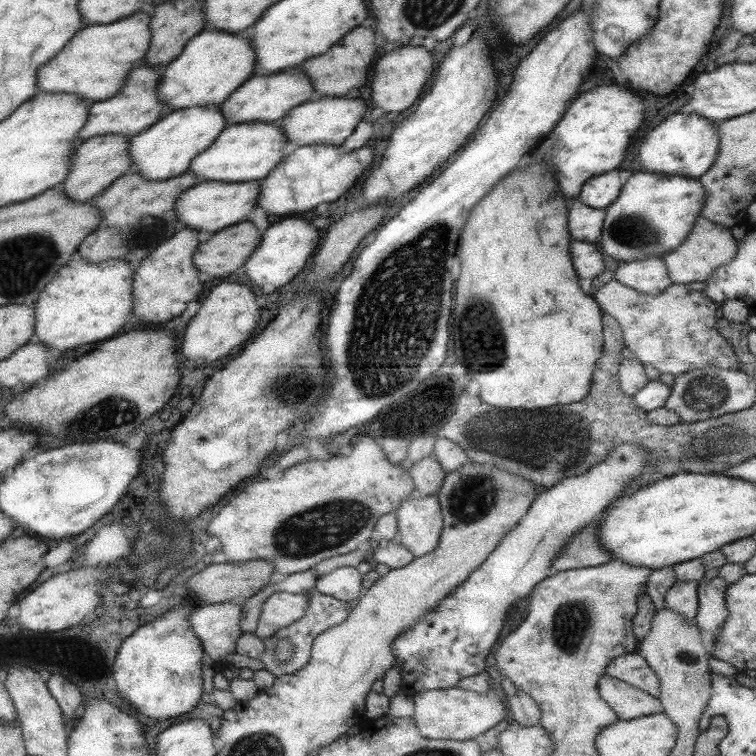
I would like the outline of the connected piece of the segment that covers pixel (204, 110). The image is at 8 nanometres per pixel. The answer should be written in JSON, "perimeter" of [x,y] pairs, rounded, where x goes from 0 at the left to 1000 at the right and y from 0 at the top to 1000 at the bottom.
{"perimeter":[[[292,139],[255,140],[222,147],[193,173],[173,181],[171,200],[176,225],[187,228],[197,239],[228,237],[249,226],[255,209],[270,201],[299,168],[300,159]]]}

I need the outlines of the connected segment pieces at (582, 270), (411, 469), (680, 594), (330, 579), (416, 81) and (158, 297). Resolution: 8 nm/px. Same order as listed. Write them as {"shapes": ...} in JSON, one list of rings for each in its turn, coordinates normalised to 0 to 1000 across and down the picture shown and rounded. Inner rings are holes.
{"shapes":[[[[770,317],[757,320],[757,344],[762,352],[765,365],[770,370],[786,370],[799,360],[798,333],[788,327],[787,321]]],[[[574,602],[540,616],[540,624],[549,640],[549,649],[544,657],[550,659],[577,655],[590,631],[587,619],[582,616],[582,611]]],[[[893,769],[880,786],[880,802],[903,812],[910,821],[921,823],[923,810],[925,769]]],[[[455,749],[421,763],[417,778],[426,786],[464,795],[476,791],[483,782],[479,776],[480,759],[472,750]]],[[[532,61],[522,63],[495,83],[489,104],[492,107],[492,135],[511,148],[532,148],[549,140],[561,122],[566,106],[574,101],[574,74],[560,61]]],[[[238,299],[220,320],[202,331],[179,357],[176,373],[176,414],[190,429],[206,431],[238,418],[247,402],[267,392],[267,377],[271,370],[262,357],[255,336],[263,329],[271,311],[263,304]]]]}

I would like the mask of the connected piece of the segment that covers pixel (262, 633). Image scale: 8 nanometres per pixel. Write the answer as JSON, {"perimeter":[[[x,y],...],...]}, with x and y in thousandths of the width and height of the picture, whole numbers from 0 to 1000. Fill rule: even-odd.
{"perimeter":[[[382,783],[358,786],[347,803],[339,835],[345,845],[360,844],[369,833],[389,825],[403,812],[409,788]]]}

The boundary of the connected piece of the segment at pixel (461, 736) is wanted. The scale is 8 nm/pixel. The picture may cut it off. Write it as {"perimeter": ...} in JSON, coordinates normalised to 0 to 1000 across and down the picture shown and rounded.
{"perimeter":[[[655,881],[643,885],[647,886],[651,905],[640,918],[607,909],[548,915],[549,943],[545,950],[556,971],[579,979],[624,979],[672,950],[669,931],[661,923],[665,918],[663,892]]]}

